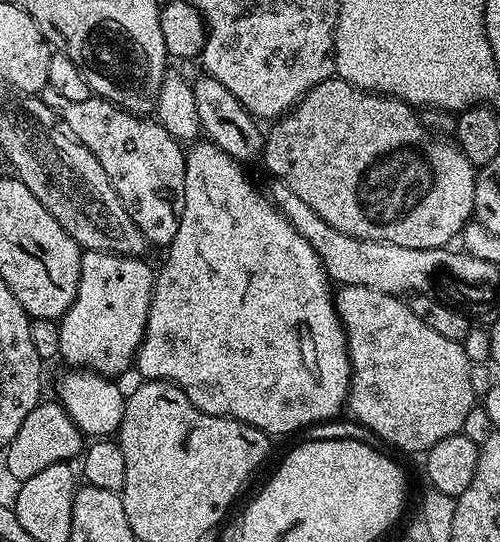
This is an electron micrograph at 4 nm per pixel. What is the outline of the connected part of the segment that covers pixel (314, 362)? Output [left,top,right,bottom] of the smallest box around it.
[134,140,351,436]

